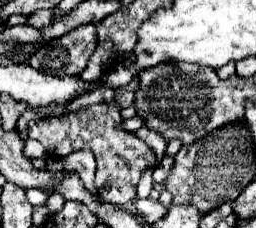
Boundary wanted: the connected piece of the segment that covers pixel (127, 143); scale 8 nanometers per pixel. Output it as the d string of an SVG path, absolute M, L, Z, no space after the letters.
M109 103L91 105L85 109L79 109L77 113L69 113L61 119L33 119L29 121L29 139L37 139L45 151L57 159L67 157L73 151L89 149L97 159L97 177L95 185L99 189L99 197L105 203L113 205L125 205L135 199L135 187L141 179L141 173L147 167L155 165L155 155L151 149L135 137L135 133L127 133L117 127L121 123L119 109Z

